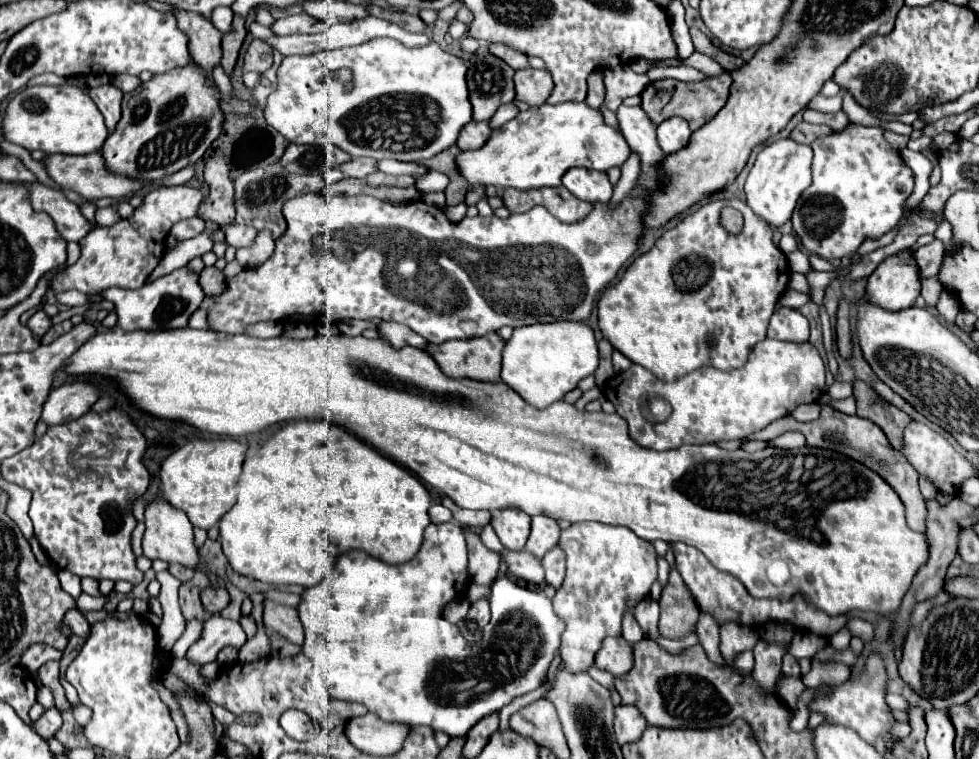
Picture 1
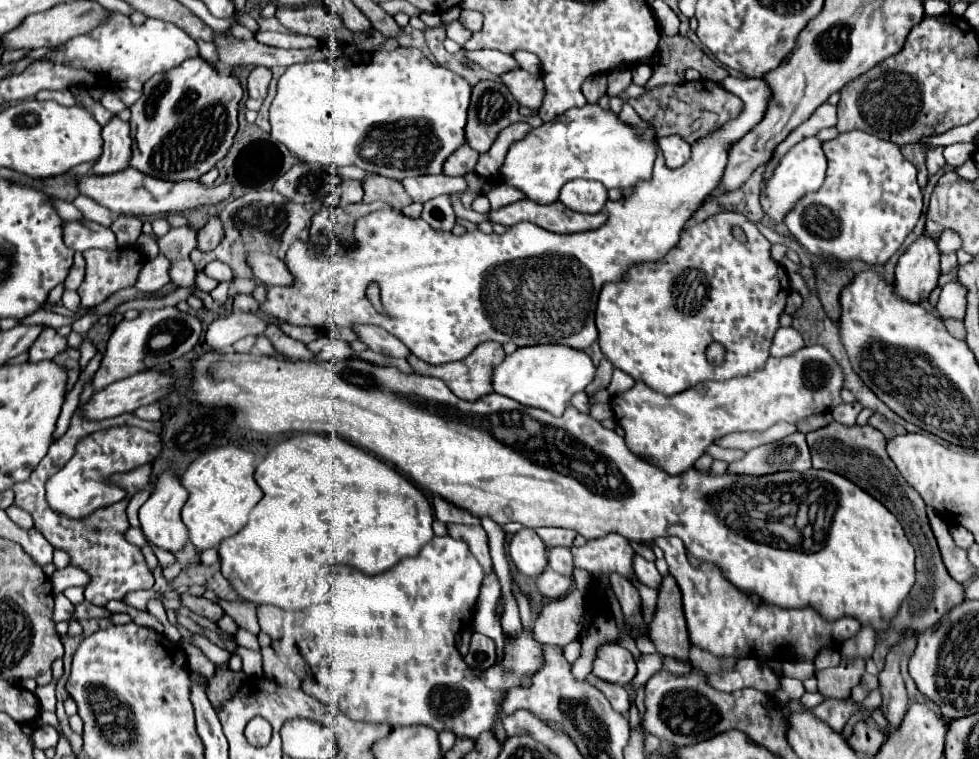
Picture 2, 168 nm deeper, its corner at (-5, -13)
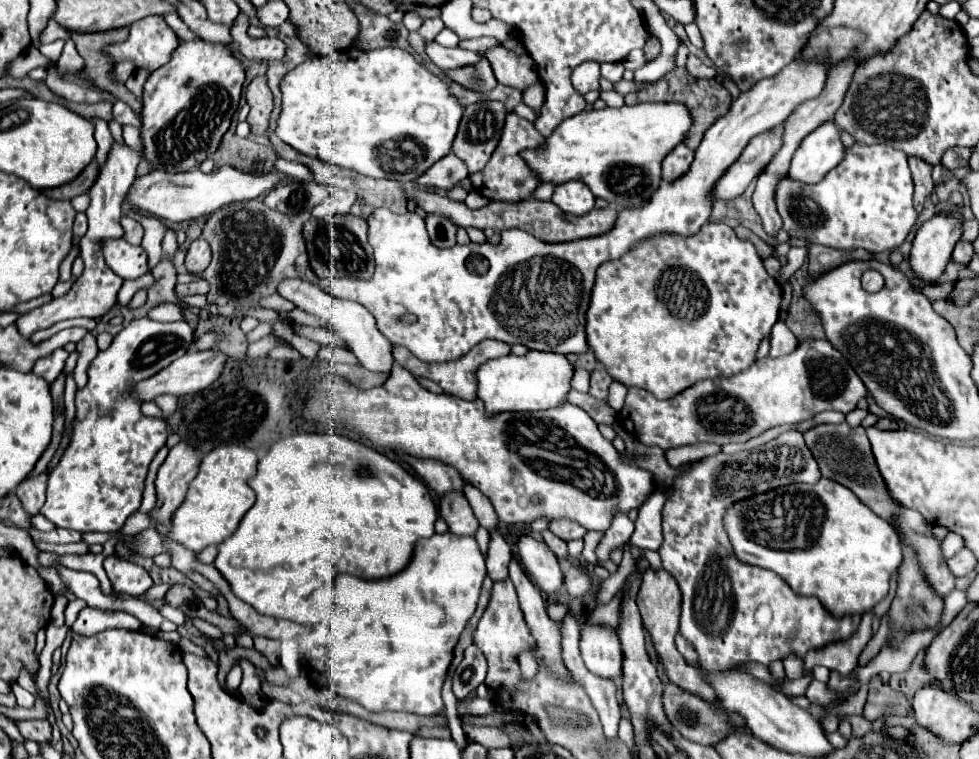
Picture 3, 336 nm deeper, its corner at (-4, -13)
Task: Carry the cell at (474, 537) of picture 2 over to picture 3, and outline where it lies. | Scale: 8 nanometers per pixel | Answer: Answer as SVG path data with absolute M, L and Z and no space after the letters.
M446 492L438 504L440 516L450 526L450 532L458 536L474 536L478 520L462 492Z

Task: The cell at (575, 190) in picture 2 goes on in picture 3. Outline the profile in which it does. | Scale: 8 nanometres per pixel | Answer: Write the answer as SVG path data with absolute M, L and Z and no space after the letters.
M572 180L568 184L556 186L554 194L552 194L552 202L566 214L586 214L590 212L590 208L594 208L594 194L590 192L590 188L586 188L586 184Z

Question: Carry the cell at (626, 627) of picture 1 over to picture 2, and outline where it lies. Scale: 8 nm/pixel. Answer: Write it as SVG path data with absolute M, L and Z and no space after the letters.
M613 576L611 584L613 584L613 592L623 608L623 614L625 616L641 614L641 596L639 596L637 588L629 580L625 580L623 576Z

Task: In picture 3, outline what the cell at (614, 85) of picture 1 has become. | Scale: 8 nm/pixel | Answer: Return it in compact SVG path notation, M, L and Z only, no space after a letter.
M612 62L612 64L600 64L600 72L602 72L602 78L610 80L612 84L622 80L622 74L624 74L624 64L622 62Z

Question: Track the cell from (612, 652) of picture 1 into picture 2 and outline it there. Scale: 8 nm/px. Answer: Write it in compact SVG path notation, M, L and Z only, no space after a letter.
M605 644L597 650L597 658L593 660L593 674L605 682L625 686L637 674L635 658L619 644Z

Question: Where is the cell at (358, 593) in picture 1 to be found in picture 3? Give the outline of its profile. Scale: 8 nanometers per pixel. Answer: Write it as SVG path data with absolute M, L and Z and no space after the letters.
M446 532L446 534L434 534L430 538L422 538L416 544L416 550L414 550L414 556L412 556L410 564L398 576L392 576L392 578L386 578L386 580L358 580L356 576L350 576L350 574L338 576L336 582L334 582L334 592L332 592L332 618L326 624L322 622L322 624L312 626L310 632L306 632L300 638L300 648L304 650L306 660L312 658L312 654L314 654L316 660L324 662L324 666L326 666L326 686L330 690L334 690L336 694L340 694L344 698L354 700L356 704L360 704L368 712L394 710L394 712L410 712L410 714L420 714L420 716L432 716L434 712L438 712L444 706L440 692L442 692L442 684L444 684L444 678L446 678L446 670L452 662L452 650L454 650L462 630L466 628L466 624L468 624L476 610L486 576L487 569L486 564L484 564L484 556L482 556L474 536L456 536L452 532Z

